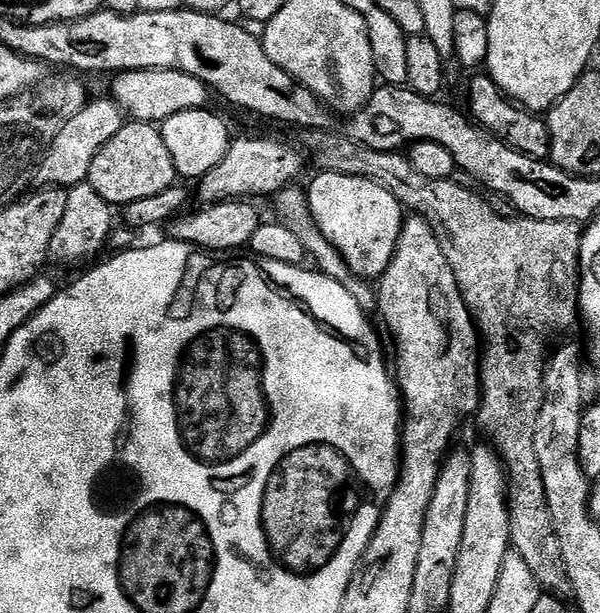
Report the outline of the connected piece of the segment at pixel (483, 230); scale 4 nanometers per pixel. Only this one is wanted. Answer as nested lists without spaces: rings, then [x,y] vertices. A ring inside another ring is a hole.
[[[329,130],[300,131],[300,149],[308,157],[309,154],[313,157],[318,171],[355,176],[371,180],[371,184],[379,184],[379,188],[391,192],[391,196],[395,196],[395,200],[406,211],[424,218],[437,234],[443,256],[447,256],[447,264],[451,264],[455,272],[459,292],[467,304],[479,335],[481,406],[477,409],[475,421],[489,437],[486,438],[488,445],[497,451],[501,463],[505,465],[512,553],[520,556],[522,562],[531,568],[539,587],[549,592],[561,592],[561,589],[564,591],[569,585],[569,577],[563,564],[563,552],[559,548],[559,536],[555,536],[551,508],[547,508],[547,490],[543,488],[539,459],[535,457],[535,420],[539,420],[539,408],[543,408],[545,399],[545,363],[550,349],[549,341],[553,334],[565,334],[579,322],[582,223],[571,220],[535,220],[524,216],[504,218],[493,211],[491,203],[484,202],[475,191],[460,186],[457,180],[431,180],[421,176],[404,153],[395,150],[379,152],[340,133],[333,133]]]

